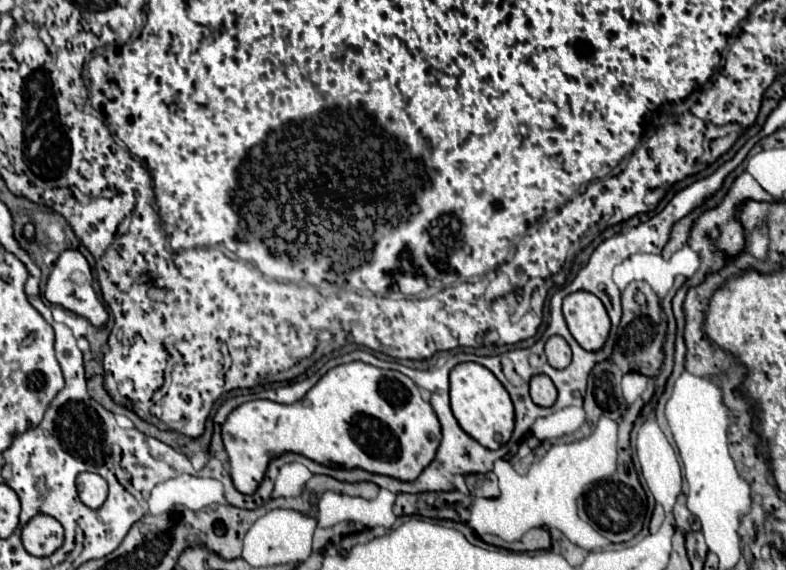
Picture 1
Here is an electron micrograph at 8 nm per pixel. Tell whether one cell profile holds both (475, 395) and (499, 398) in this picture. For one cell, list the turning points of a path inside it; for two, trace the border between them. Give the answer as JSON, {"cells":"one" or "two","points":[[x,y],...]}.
{"cells":"one","points":[[487,398]]}

